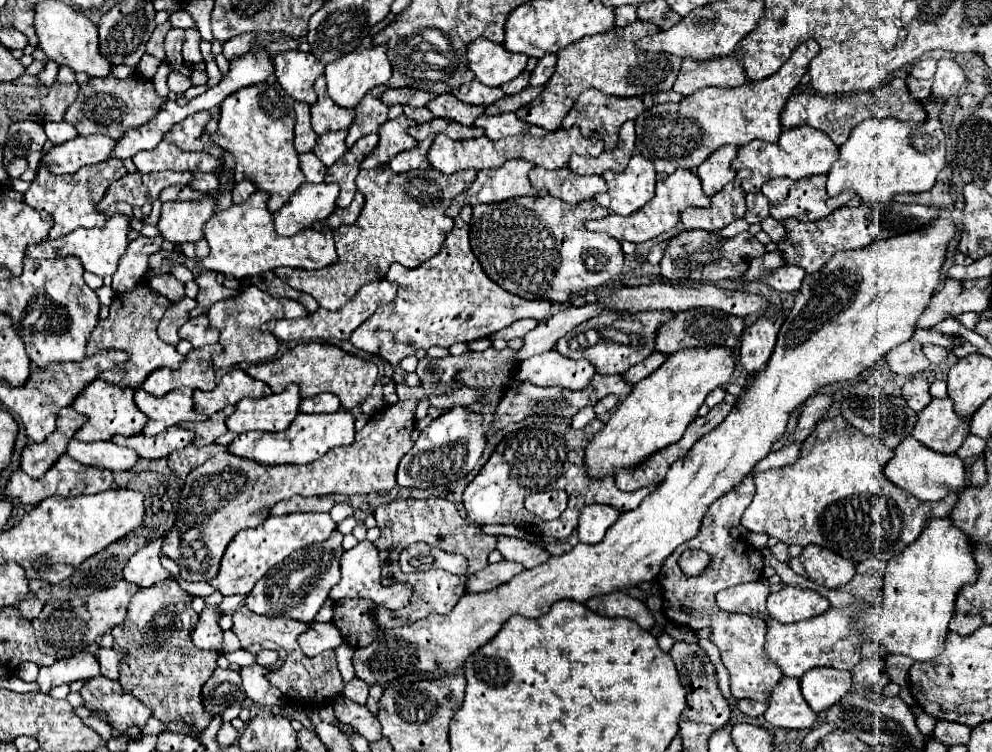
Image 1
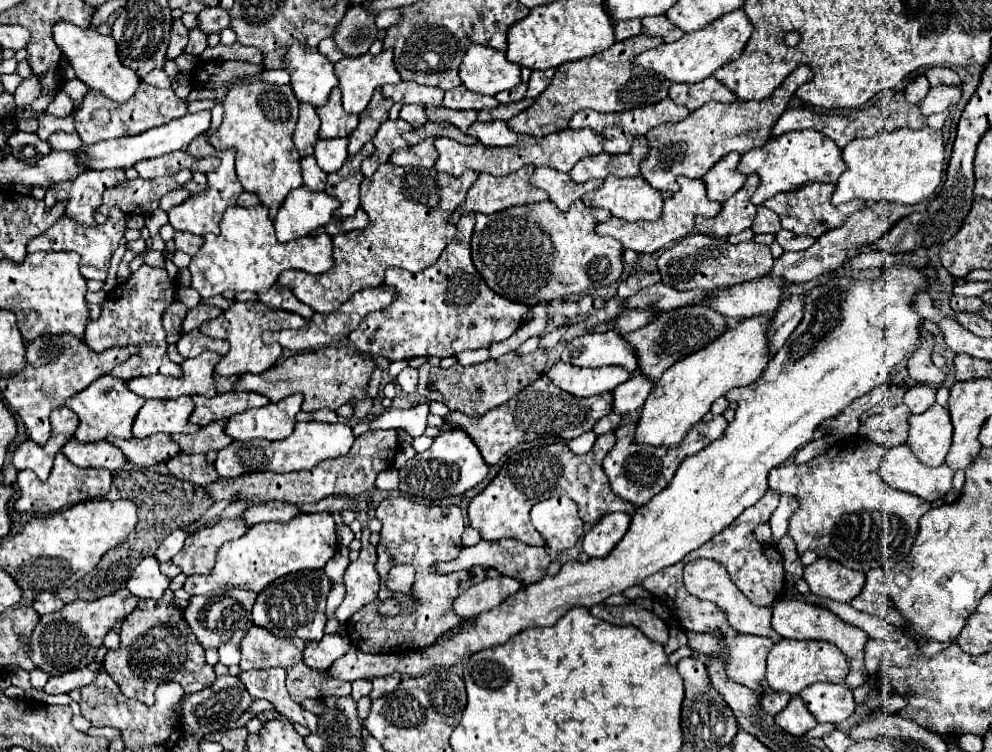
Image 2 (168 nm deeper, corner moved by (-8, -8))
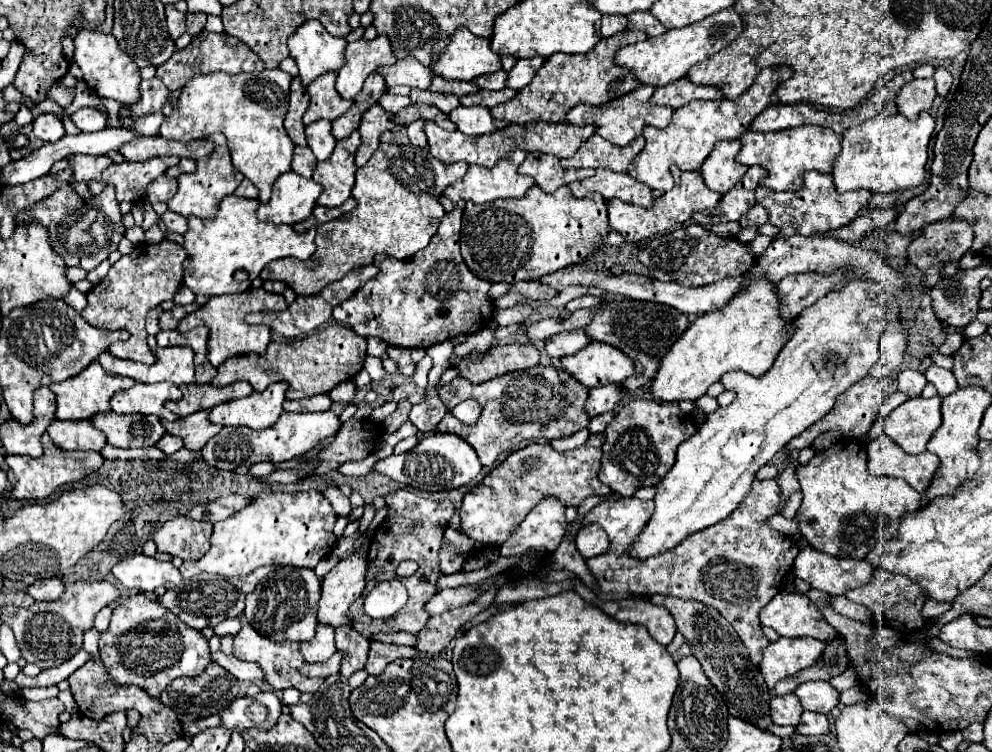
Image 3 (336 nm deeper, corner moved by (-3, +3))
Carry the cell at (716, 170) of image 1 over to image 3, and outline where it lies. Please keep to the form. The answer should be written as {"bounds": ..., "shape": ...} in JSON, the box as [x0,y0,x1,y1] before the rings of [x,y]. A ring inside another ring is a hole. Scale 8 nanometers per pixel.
{"bounds":[700,141,748,195],"shape":[[[718,141],[718,145],[712,149],[704,165],[700,167],[700,173],[708,189],[724,195],[744,177],[748,169],[736,163],[736,155],[740,149],[740,141]]]}

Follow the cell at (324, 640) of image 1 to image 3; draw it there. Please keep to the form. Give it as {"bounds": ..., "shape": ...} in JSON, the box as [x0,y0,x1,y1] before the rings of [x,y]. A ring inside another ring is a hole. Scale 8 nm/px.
{"bounds":[300,625,336,663],"shape":[[[318,625],[314,639],[300,643],[300,651],[304,655],[304,661],[308,661],[308,663],[318,663],[318,661],[330,659],[336,653],[334,629],[326,627],[326,625]]]}

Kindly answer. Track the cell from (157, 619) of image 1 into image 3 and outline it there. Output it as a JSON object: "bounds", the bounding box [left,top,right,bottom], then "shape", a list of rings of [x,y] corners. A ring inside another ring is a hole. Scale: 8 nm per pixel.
{"bounds":[98,593,210,697],"shape":[[[144,593],[126,597],[114,609],[110,627],[100,635],[98,651],[116,683],[138,685],[152,697],[158,697],[176,677],[200,675],[210,663],[208,641],[202,633],[184,625],[172,611],[156,601],[150,601]]]}

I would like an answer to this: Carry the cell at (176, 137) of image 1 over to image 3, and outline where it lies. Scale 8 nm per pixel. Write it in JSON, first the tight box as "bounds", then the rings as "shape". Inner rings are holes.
{"bounds":[168,133,244,217],"shape":[[[222,133],[210,135],[210,139],[214,141],[214,151],[208,157],[202,157],[196,161],[196,171],[194,173],[186,173],[178,177],[178,191],[176,195],[168,201],[168,209],[176,211],[184,217],[212,217],[216,213],[218,207],[218,197],[226,197],[232,195],[234,189],[240,185],[240,181],[244,179],[244,175],[240,171],[234,169],[232,161],[230,161],[230,153],[226,147],[226,137]]]}

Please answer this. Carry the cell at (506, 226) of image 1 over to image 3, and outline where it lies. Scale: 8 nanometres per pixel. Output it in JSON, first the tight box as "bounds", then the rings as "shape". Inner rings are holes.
{"bounds":[460,185,608,285],"shape":[[[534,185],[520,199],[498,199],[482,205],[466,203],[460,253],[476,277],[490,283],[506,281],[512,285],[582,263],[598,251],[608,229],[606,201],[600,193],[576,199],[568,187],[544,193]]]}

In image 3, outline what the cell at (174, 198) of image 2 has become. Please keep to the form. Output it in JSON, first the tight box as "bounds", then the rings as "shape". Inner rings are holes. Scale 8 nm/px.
{"bounds":[146,175,178,203],"shape":[[[162,175],[162,177],[158,177],[156,181],[152,181],[148,185],[146,201],[150,201],[150,203],[154,203],[154,201],[166,203],[168,199],[172,199],[172,195],[176,195],[176,189],[178,189],[176,179],[172,179],[168,175]]]}

